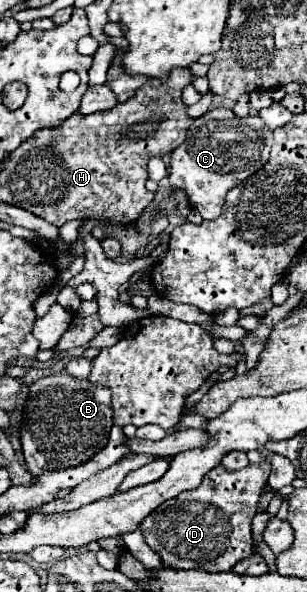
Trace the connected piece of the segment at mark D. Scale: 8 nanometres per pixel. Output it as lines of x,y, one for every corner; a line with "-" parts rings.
270,463
246,465
242,471
226,471
218,465
202,483
156,507
140,525
146,545
156,551
166,569
200,569
208,573
230,571
238,561
254,553
250,521
262,489
268,483

